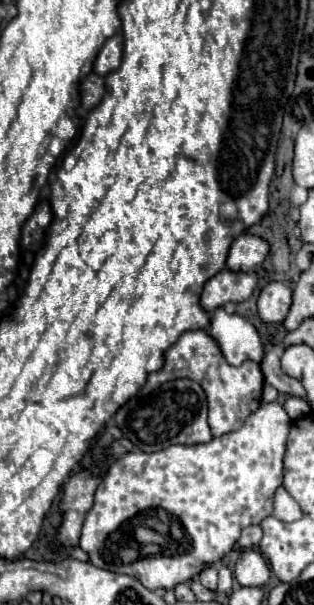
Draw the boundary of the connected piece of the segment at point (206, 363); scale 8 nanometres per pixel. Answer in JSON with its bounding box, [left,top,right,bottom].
[141,331,263,437]

